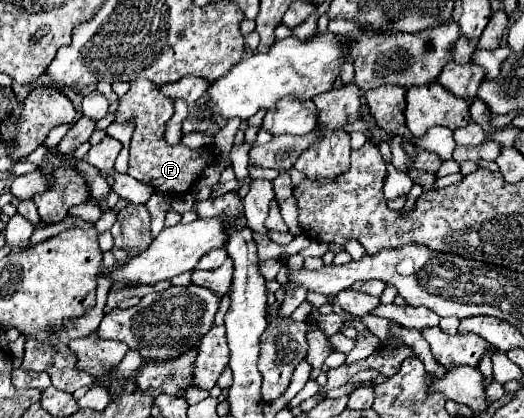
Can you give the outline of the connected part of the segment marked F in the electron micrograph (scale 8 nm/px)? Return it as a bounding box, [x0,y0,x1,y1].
[117,79,213,195]

